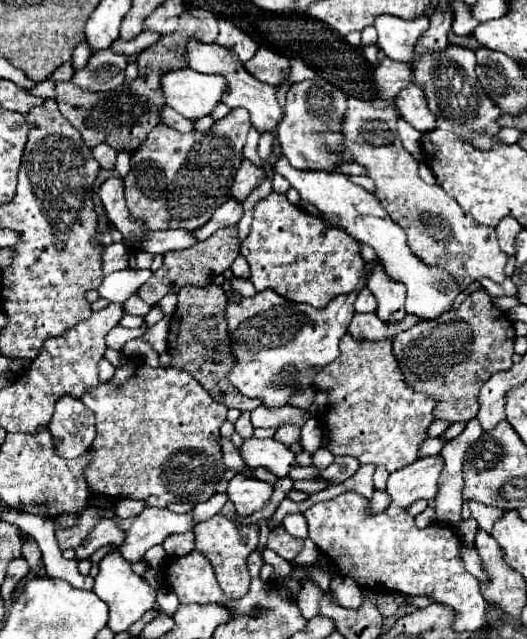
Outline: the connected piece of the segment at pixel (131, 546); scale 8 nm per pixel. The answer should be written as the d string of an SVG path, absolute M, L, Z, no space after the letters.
M147 507L143 509L131 529L127 529L127 539L117 551L131 563L143 559L143 553L153 547L161 545L169 535L185 533L193 529L193 511L177 515L171 513L169 509L159 509L159 507Z

